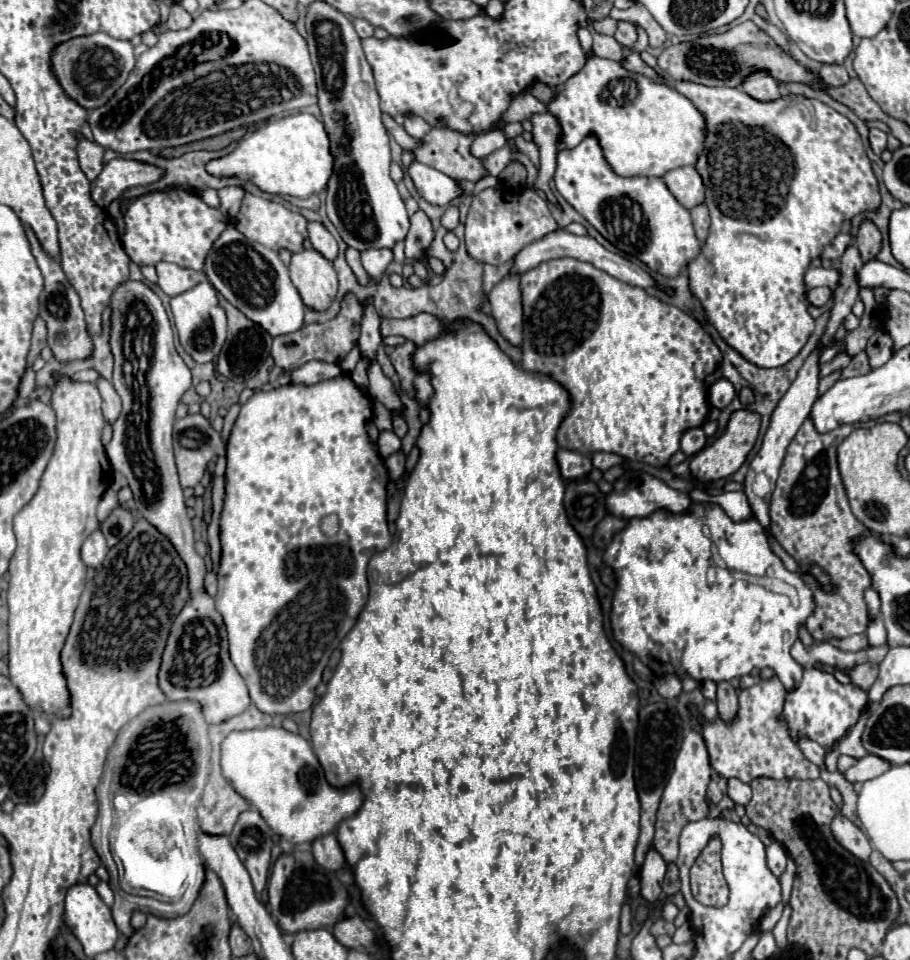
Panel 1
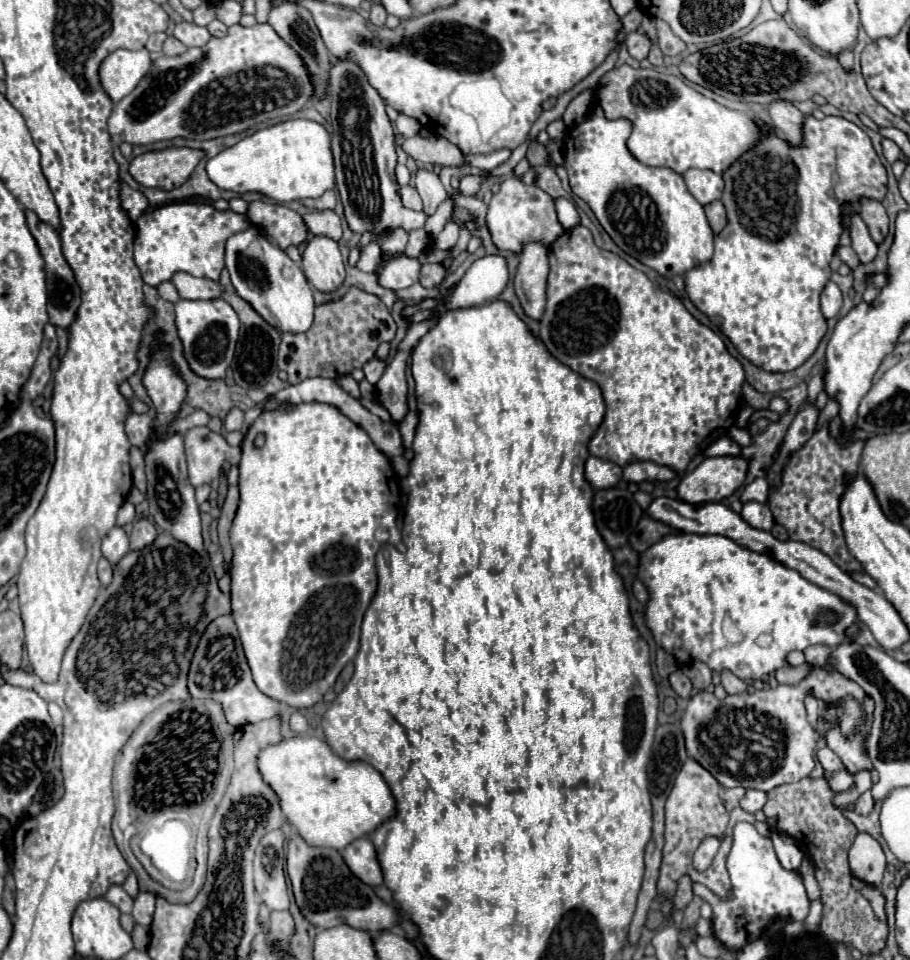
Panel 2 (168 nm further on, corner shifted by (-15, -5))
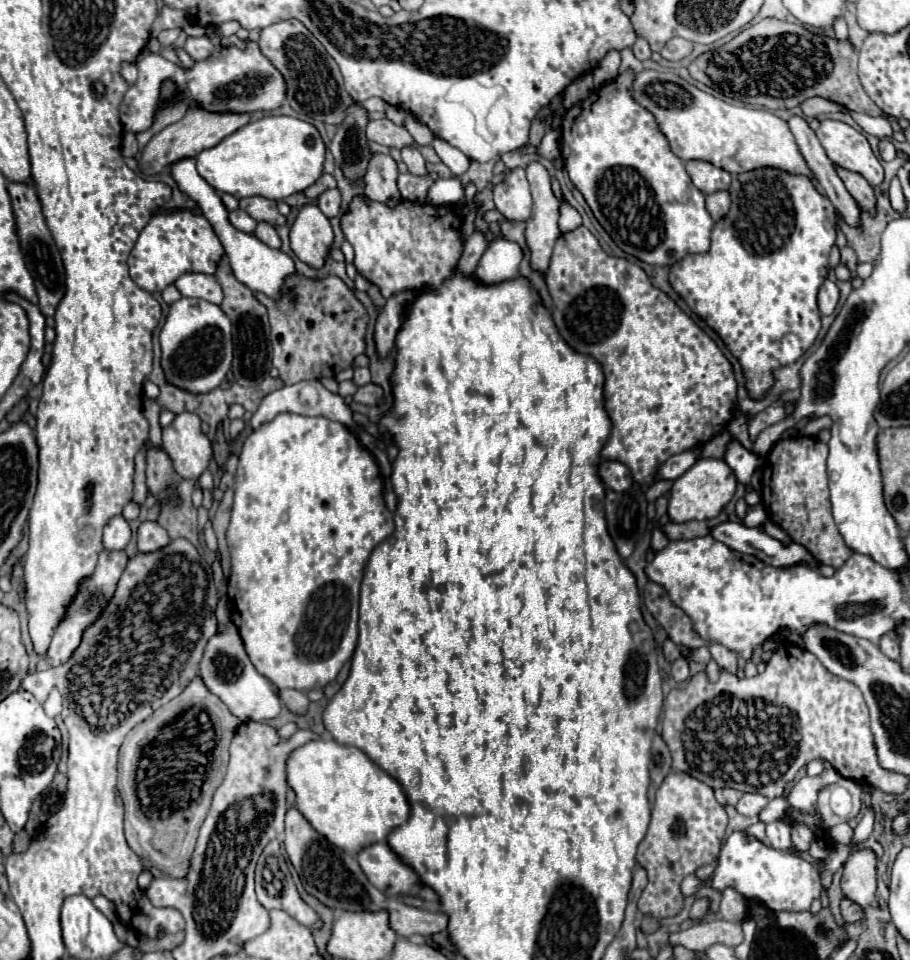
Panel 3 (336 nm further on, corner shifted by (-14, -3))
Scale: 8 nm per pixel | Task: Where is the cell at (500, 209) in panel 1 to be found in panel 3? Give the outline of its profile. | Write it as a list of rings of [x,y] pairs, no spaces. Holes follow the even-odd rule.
[[[522,167],[512,169],[502,183],[494,187],[496,209],[512,221],[524,221],[530,217],[530,187],[526,181],[526,171]]]

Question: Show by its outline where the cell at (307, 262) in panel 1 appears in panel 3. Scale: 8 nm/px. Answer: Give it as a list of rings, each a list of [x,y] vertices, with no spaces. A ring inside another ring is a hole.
[[[306,203],[290,227],[290,247],[296,257],[310,267],[322,267],[332,241],[334,233],[328,217],[314,203]]]

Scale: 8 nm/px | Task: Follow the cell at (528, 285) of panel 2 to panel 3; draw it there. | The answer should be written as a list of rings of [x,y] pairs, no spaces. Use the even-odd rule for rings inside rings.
[[[532,161],[526,167],[528,183],[532,189],[532,217],[528,219],[526,227],[526,241],[532,251],[532,265],[534,269],[546,273],[552,247],[560,237],[558,219],[560,219],[560,201],[556,199],[550,187],[550,173],[540,161]]]

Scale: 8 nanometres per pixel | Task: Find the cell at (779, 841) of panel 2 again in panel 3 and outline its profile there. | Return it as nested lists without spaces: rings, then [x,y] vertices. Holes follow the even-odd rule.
[[[784,821],[768,823],[766,825],[766,837],[768,837],[768,843],[774,849],[780,849],[780,851],[790,851],[792,849],[792,845],[790,845],[790,827]]]

